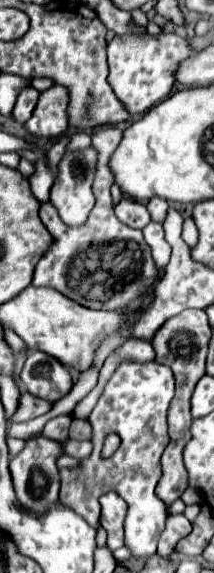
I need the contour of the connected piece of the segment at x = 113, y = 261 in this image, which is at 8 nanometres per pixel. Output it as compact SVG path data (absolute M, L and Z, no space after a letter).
M103 127L93 135L93 149L97 151L97 171L93 179L93 195L95 207L83 227L67 227L59 219L57 211L43 203L39 217L47 231L53 237L49 251L39 259L33 271L31 285L35 287L53 287L65 297L73 299L75 303L89 307L89 309L103 309L103 311L125 311L135 303L143 293L155 285L157 281L157 267L151 257L151 249L143 239L139 229L131 229L123 225L115 213L111 203L111 171L107 167L107 157L111 157L113 149L119 145L123 131L119 127Z

